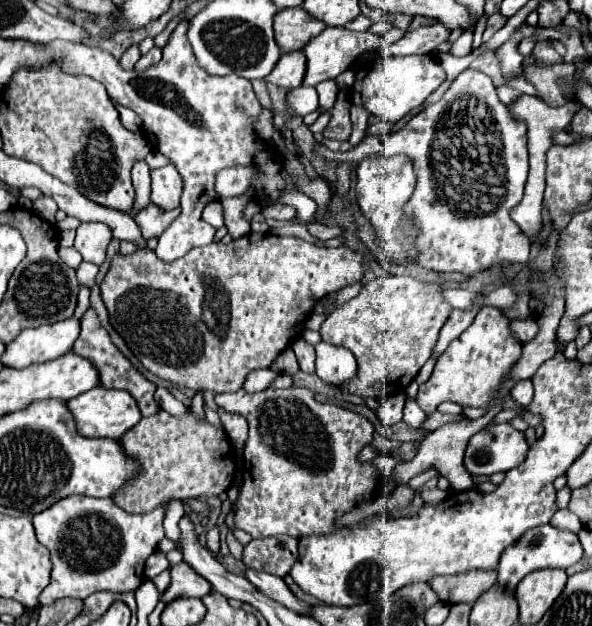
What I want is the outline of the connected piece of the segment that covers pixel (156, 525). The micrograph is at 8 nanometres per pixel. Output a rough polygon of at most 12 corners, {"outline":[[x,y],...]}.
{"outline":[[75,495],[33,515],[39,605],[135,591],[169,501],[133,515]]}

